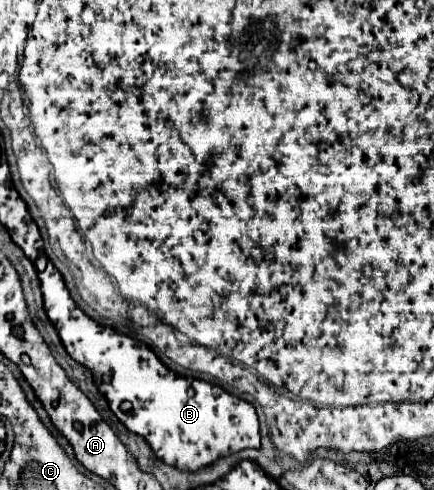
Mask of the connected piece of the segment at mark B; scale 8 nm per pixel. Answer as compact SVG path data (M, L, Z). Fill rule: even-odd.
M47 263L47 269L43 269L39 273L39 279L41 279L45 311L47 311L49 319L53 321L67 353L77 363L85 365L93 373L95 385L109 401L109 407L117 415L117 419L129 431L141 435L163 463L177 467L181 471L197 471L201 467L215 463L221 455L237 453L237 451L249 449L249 447L259 449L259 421L257 421L255 407L251 403L229 395L219 385L213 385L213 383L207 383L201 379L193 379L193 377L181 377L181 375L169 371L145 343L131 339L131 337L115 331L113 327L95 323L69 297L65 281L63 281L61 273L53 267L53 263Z

